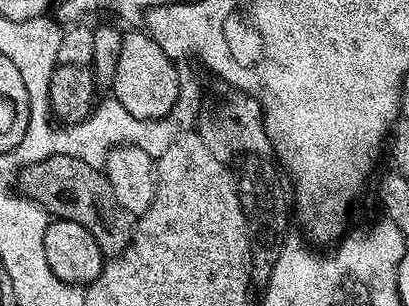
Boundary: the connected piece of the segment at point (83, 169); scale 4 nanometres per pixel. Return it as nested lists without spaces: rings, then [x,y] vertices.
[[[49,156],[22,169],[18,174],[17,187],[21,195],[27,200],[35,200],[45,212],[50,213],[51,217],[80,222],[80,226],[84,226],[84,230],[88,230],[88,234],[96,238],[96,246],[100,246],[103,257],[119,256],[125,248],[129,248],[130,239],[134,237],[135,217],[131,216],[128,210],[124,210],[120,202],[116,202],[116,194],[111,190],[102,168],[88,166],[86,162],[80,162],[80,158],[75,156]]]

